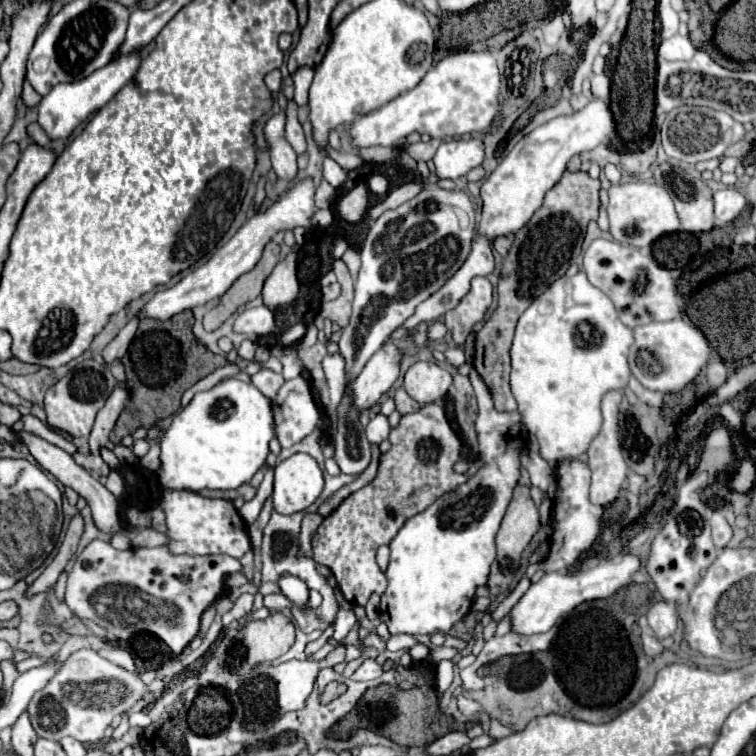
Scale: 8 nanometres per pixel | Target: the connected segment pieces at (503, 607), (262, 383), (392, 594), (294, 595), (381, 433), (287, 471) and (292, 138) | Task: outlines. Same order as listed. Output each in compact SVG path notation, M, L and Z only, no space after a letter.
M522 578L520 582L518 582L518 586L498 604L498 608L492 612L492 616L494 616L494 620L502 620L508 612L510 612L510 608L520 600L520 596L528 590L528 586L530 586L530 580L528 578Z
M260 370L260 372L256 372L252 376L252 384L270 400L276 396L278 388L282 386L282 382L284 382L282 374L276 374L272 370Z
M470 368L468 378L470 378L470 382L472 382L472 386L474 386L474 392L476 392L476 398L478 398L476 434L478 434L480 458L482 458L484 466L478 468L478 472L476 472L474 476L470 476L468 482L464 482L464 484L458 486L456 490L452 490L452 492L444 494L442 498L438 498L438 500L436 500L432 506L428 506L424 512L412 516L412 518L410 518L410 520L400 528L400 532L394 536L394 540L390 542L390 564L388 564L388 570L386 570L386 576L388 576L388 588L386 588L386 592L382 594L382 602L380 602L380 608L378 608L378 616L380 616L382 622L388 626L390 634L400 634L400 632L404 632L404 634L412 634L412 636L416 636L416 634L434 634L436 630L438 630L438 632L448 632L448 630L452 628L454 622L462 620L462 618L470 612L470 606L472 606L472 600L474 600L476 588L478 588L478 586L484 586L484 584L488 582L490 566L492 566L492 562L494 562L494 558L496 558L494 538L496 538L496 532L498 532L498 528L500 528L500 522L502 522L502 518L504 518L504 514L506 514L506 510L508 510L508 504L510 504L510 500L512 500L512 492L514 492L514 488L516 488L516 484L518 484L518 480L520 480L520 468L522 468L522 464L520 464L522 440L516 438L516 436L512 436L512 434L510 434L510 426L508 426L508 424L520 424L520 414L518 414L518 412L498 412L498 410L494 408L494 404L492 404L492 396L490 396L486 384L482 382L482 378L478 376L478 372L476 372L474 368Z
M280 576L278 578L280 594L284 594L296 608L306 610L308 608L308 586L298 576Z
M376 414L368 426L366 426L366 438L370 444L380 444L382 440L386 440L390 434L390 426L388 426L388 418L382 414Z
M294 454L274 470L272 504L278 514L306 510L322 492L324 478L316 460L308 454Z
M296 104L286 106L286 140L294 148L296 154L306 152L306 140L304 140L302 126L298 122L298 106Z

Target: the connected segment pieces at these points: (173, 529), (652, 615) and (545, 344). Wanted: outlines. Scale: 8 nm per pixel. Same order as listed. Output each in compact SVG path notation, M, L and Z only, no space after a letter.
M174 490L164 494L162 500L166 512L166 548L180 556L206 556L206 554L228 554L232 558L242 558L246 552L252 550L252 540L248 534L248 526L238 514L232 500L222 498L204 498L196 492Z
M658 600L648 610L648 624L656 638L668 638L678 628L678 608L672 602Z
M580 270L572 278L558 278L530 308L520 316L514 344L512 344L512 394L518 402L518 412L540 446L540 456L554 464L566 458L578 458L586 452L590 440L598 434L602 424L600 400L608 390L622 390L628 384L628 348L634 342L632 330L626 328L610 298L592 286Z

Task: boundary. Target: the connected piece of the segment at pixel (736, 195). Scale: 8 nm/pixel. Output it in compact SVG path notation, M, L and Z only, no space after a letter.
M728 186L728 188L714 192L716 226L726 226L728 222L736 220L744 208L746 208L746 198L740 190Z

